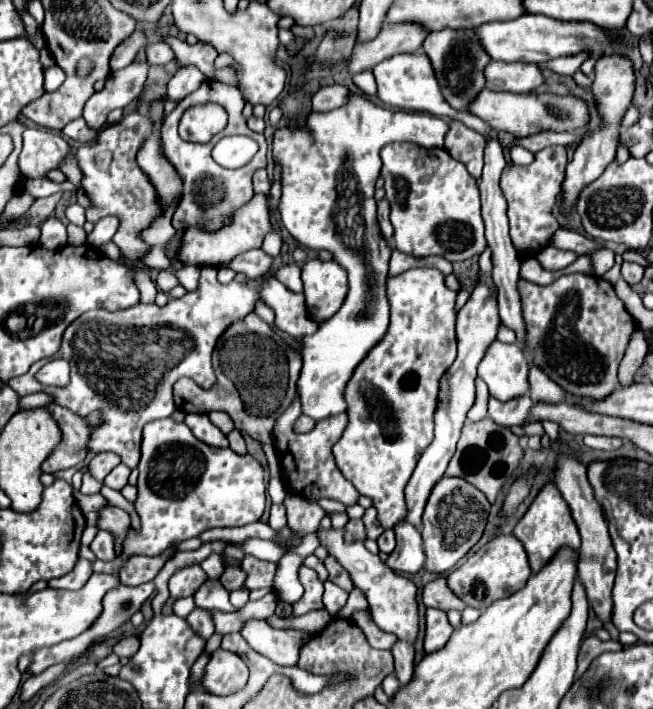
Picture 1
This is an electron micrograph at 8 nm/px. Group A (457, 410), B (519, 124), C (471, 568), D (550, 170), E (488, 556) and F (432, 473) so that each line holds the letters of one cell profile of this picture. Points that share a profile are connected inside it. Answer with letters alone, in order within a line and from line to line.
A F
B
C E
D

